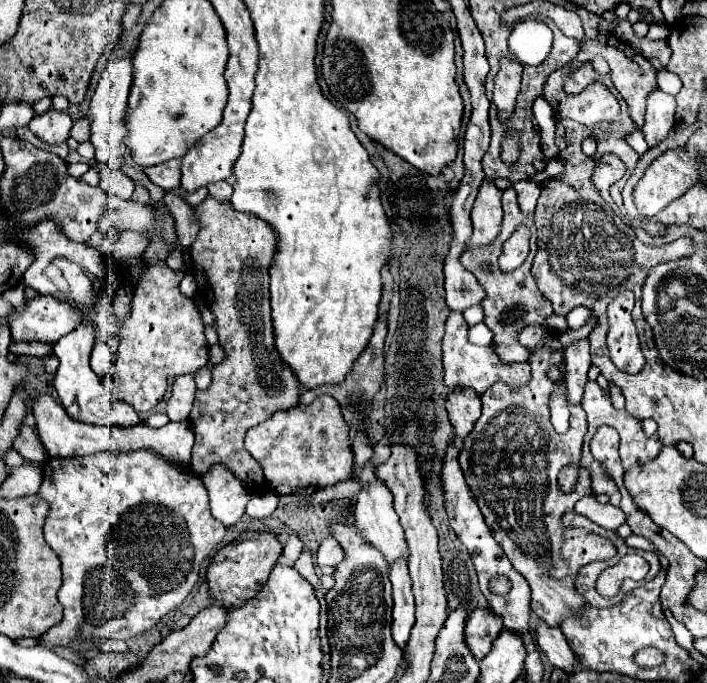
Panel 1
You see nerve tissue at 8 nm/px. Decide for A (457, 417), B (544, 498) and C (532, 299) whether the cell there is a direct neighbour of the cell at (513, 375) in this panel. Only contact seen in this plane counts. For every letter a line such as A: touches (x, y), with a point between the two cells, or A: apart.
A: touches (467, 386)
B: touches (509, 383)
C: touches (505, 362)

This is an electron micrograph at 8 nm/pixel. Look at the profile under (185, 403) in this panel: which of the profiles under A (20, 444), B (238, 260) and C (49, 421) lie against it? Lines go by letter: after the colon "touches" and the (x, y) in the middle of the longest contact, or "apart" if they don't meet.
A: apart
B: touches (192, 404)
C: touches (179, 420)

